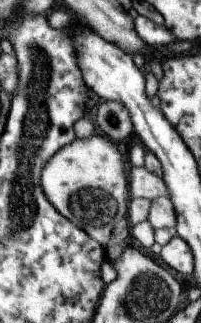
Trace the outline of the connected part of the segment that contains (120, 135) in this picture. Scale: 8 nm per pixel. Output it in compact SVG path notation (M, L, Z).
M103 101L98 106L96 124L101 134L109 137L117 144L125 145L127 138L134 129L132 114L122 103L117 101Z

